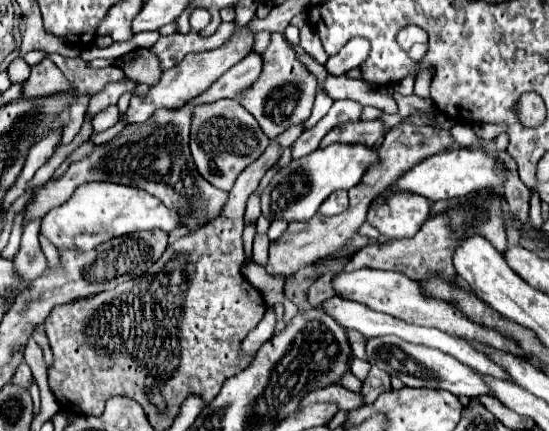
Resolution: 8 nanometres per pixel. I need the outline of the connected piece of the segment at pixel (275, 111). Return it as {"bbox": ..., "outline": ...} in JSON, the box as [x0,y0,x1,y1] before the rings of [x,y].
{"bbox":[239,34,317,140],"outline":[[[271,34],[271,42],[261,54],[263,58],[263,70],[257,82],[243,90],[239,94],[239,104],[255,116],[261,130],[273,140],[279,134],[283,134],[287,128],[301,124],[309,118],[315,90],[317,90],[317,78],[295,58],[295,52],[289,48],[283,34]]]}

